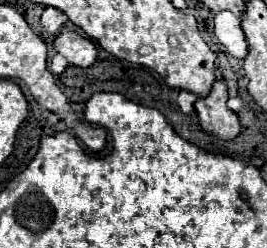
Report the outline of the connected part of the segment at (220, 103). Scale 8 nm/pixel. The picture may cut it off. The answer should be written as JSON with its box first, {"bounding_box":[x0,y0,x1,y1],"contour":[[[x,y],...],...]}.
{"bounding_box":[195,79,239,139],"contour":[[[217,79],[205,97],[195,103],[199,123],[205,131],[221,137],[233,139],[239,133],[239,117],[227,107],[227,81]]]}

